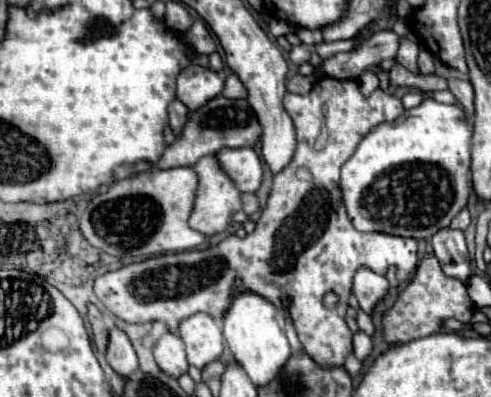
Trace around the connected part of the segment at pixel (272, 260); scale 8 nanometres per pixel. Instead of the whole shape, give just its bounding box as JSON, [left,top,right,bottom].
[93,76,417,368]

